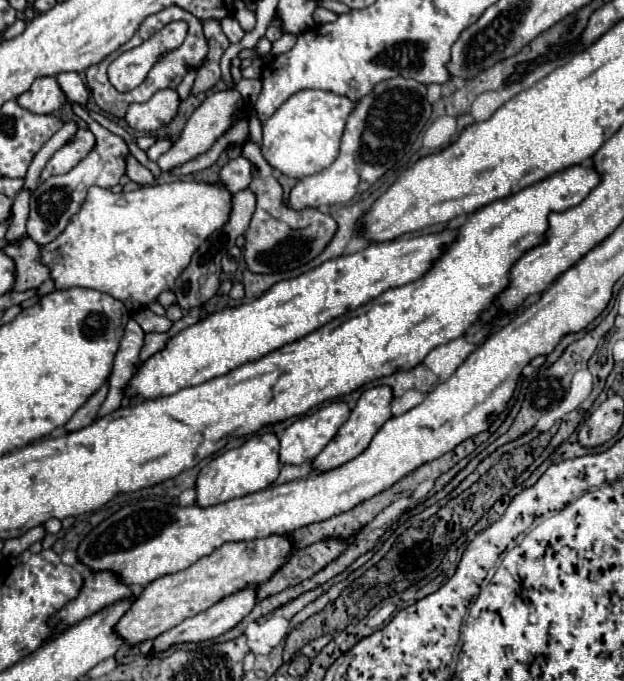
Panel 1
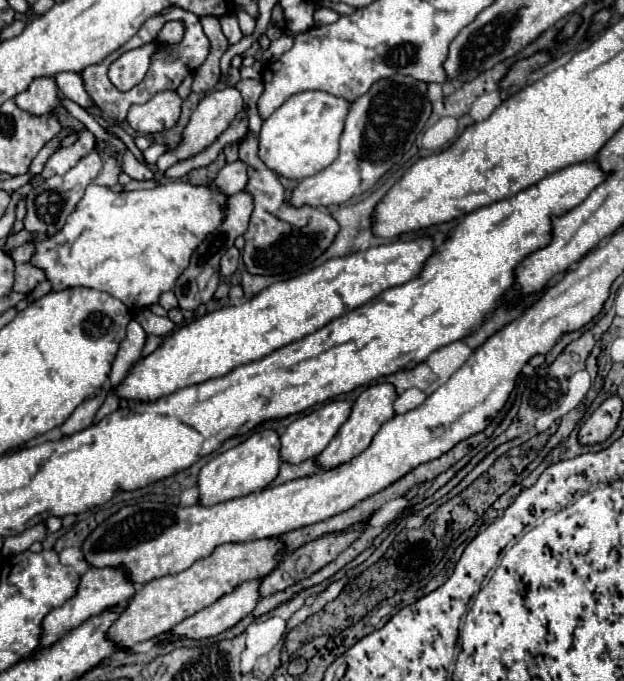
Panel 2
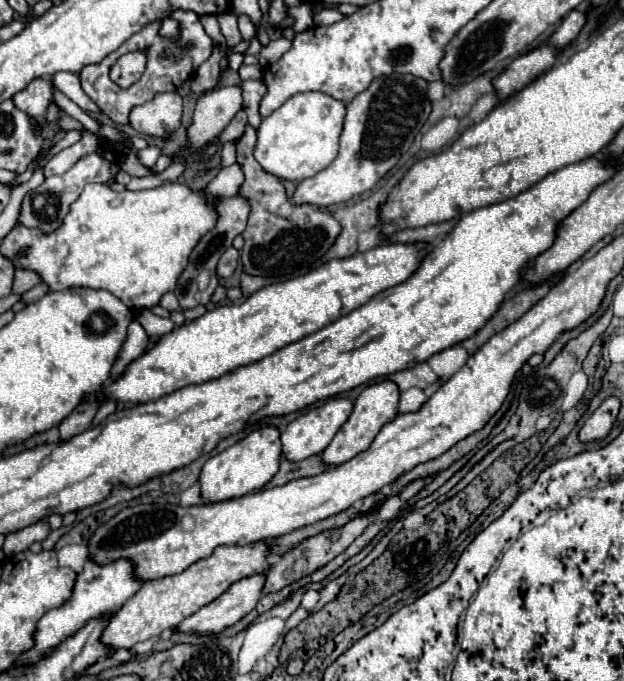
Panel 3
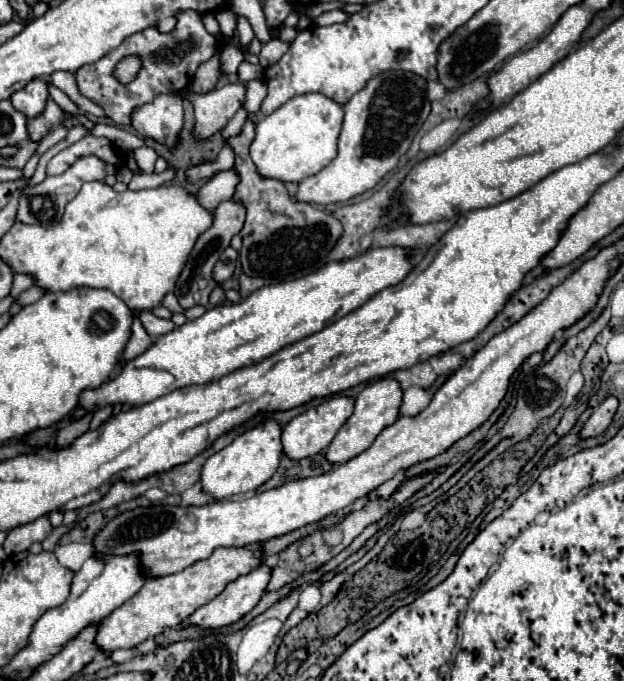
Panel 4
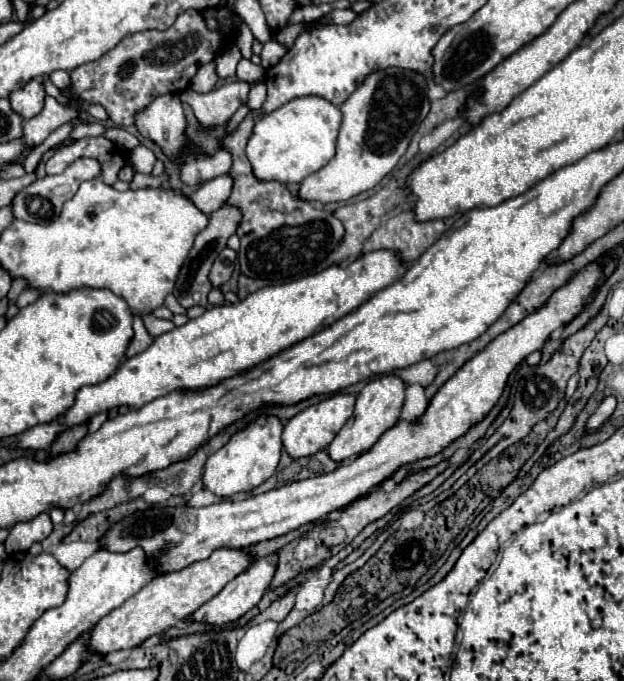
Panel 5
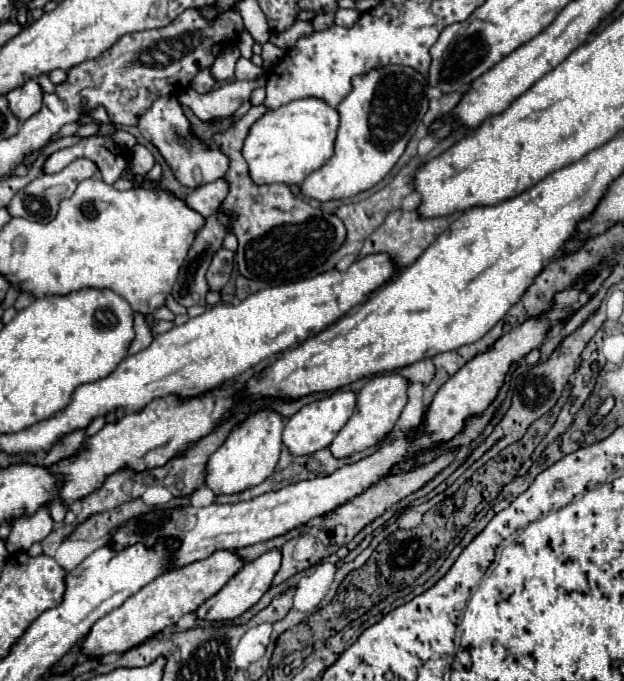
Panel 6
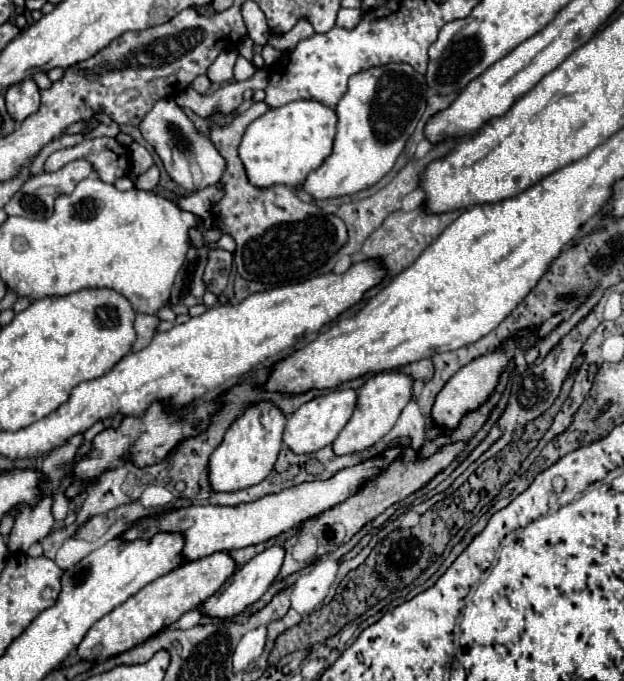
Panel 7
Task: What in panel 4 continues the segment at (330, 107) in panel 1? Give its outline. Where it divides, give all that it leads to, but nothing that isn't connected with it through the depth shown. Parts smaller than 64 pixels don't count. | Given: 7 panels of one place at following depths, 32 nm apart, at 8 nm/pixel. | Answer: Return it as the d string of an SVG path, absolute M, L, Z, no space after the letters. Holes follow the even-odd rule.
M324 94L294 96L256 124L256 140L250 146L250 156L258 172L282 182L302 182L314 176L336 158L342 118L344 106Z

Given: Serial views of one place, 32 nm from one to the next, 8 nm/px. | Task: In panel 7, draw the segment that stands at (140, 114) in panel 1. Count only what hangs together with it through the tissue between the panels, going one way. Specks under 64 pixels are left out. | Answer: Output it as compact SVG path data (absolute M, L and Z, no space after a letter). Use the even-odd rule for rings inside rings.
M172 98L158 100L154 104L154 108L144 116L144 120L140 122L138 128L140 128L142 136L146 138L146 142L150 146L154 146L154 150L162 158L168 174L182 188L186 188L190 192L206 188L210 184L216 184L220 180L220 176L224 174L224 158L220 156L220 152L216 152L210 138L202 136L194 128L190 118L182 112L182 108Z

